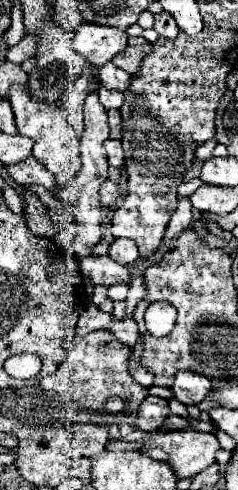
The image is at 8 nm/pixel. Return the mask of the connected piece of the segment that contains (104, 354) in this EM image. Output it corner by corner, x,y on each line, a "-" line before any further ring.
96,329
88,335
80,335
74,339
66,339
62,343
66,349
66,357
56,367
56,373
50,377
40,379
42,391
52,391
66,395
70,401
78,405
78,409
98,411
110,397
120,397
124,401
124,419
130,425
136,425
136,413
140,403
148,397
148,389
138,389
138,383
130,377
128,359
130,347
124,345
116,335
108,329

